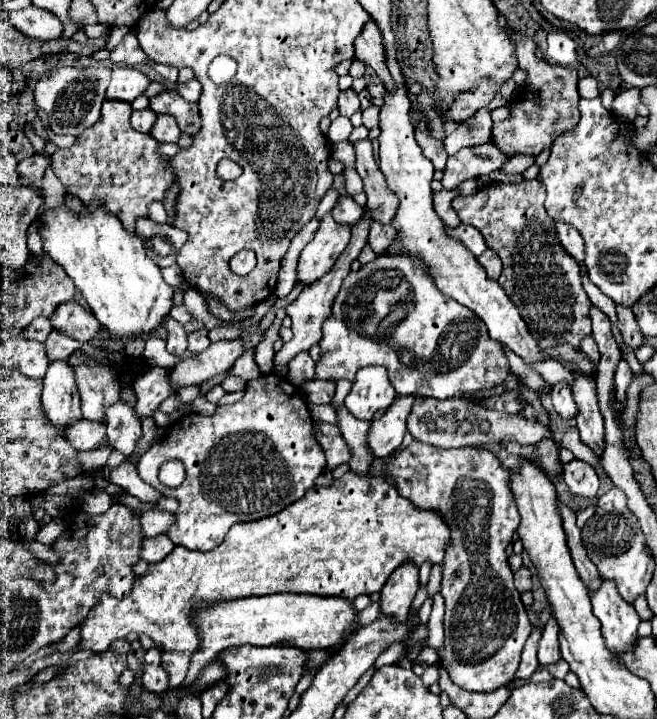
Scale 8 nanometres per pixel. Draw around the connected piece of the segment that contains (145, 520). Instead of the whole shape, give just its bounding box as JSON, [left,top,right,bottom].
[141,510,175,536]

